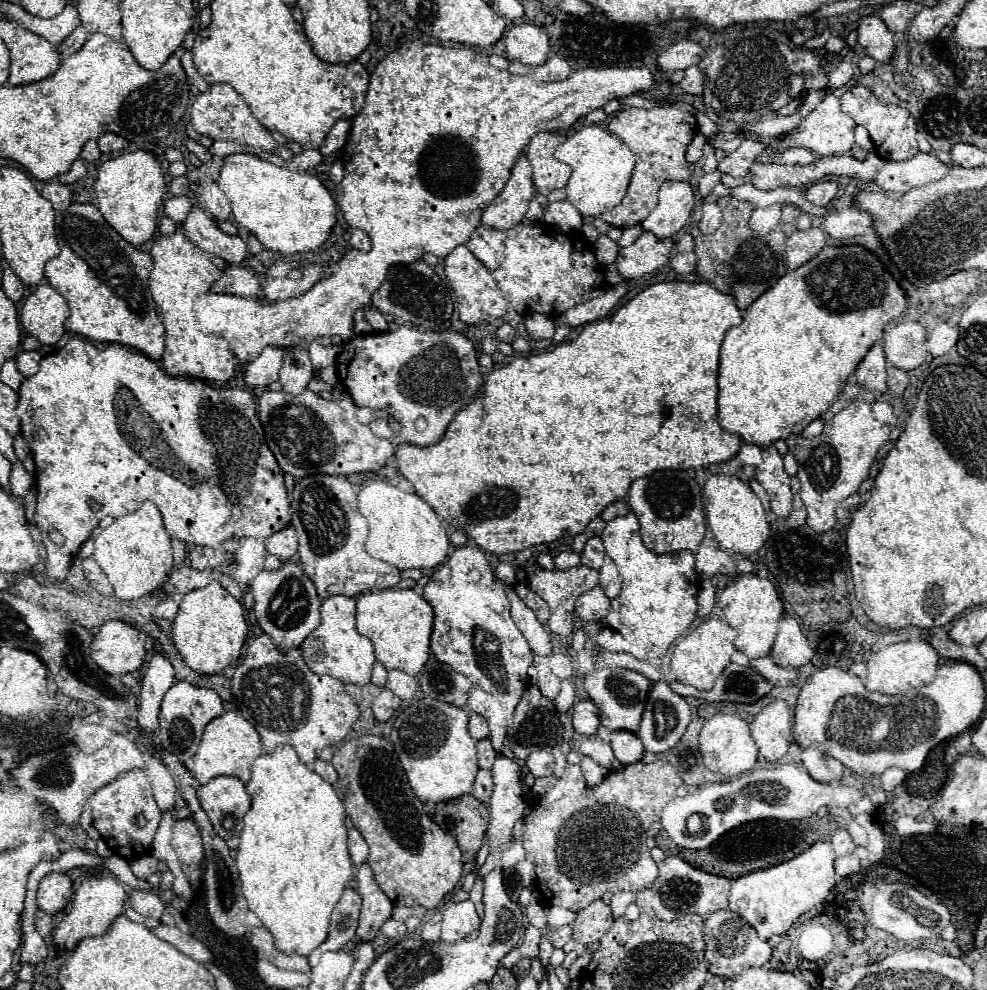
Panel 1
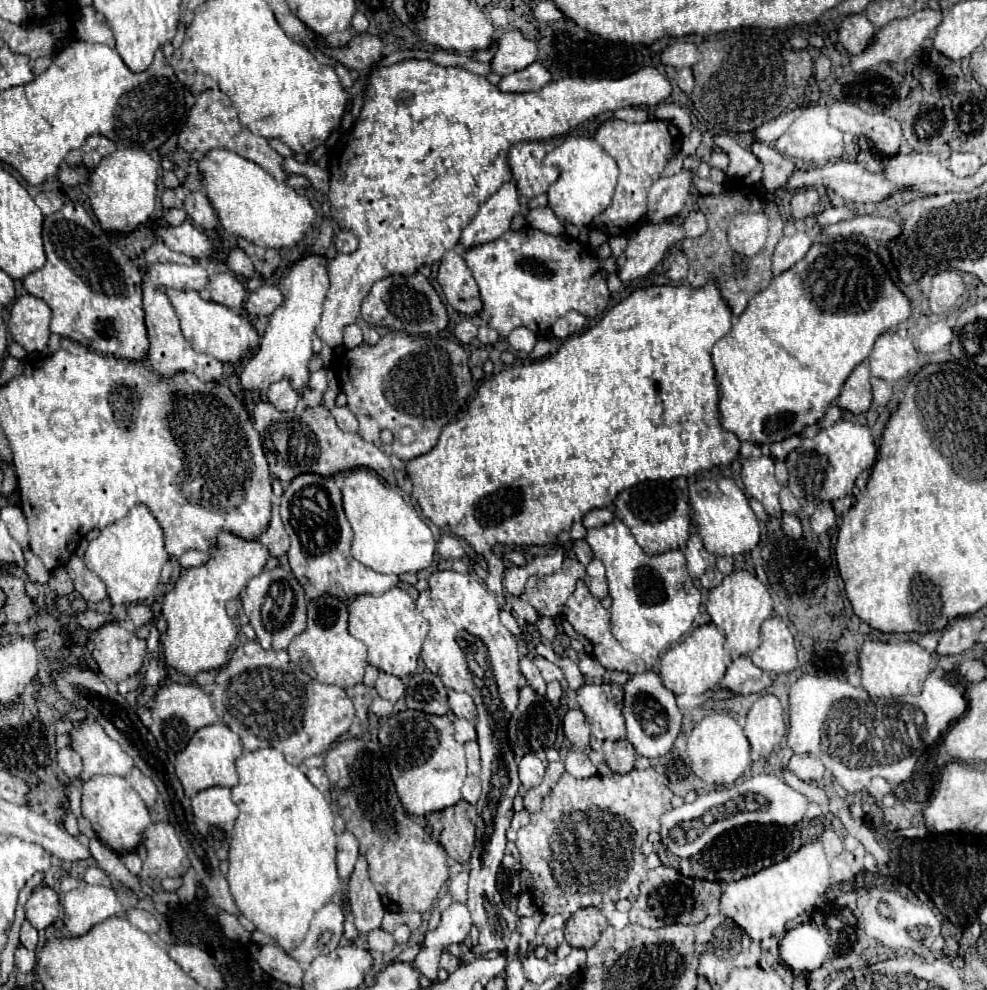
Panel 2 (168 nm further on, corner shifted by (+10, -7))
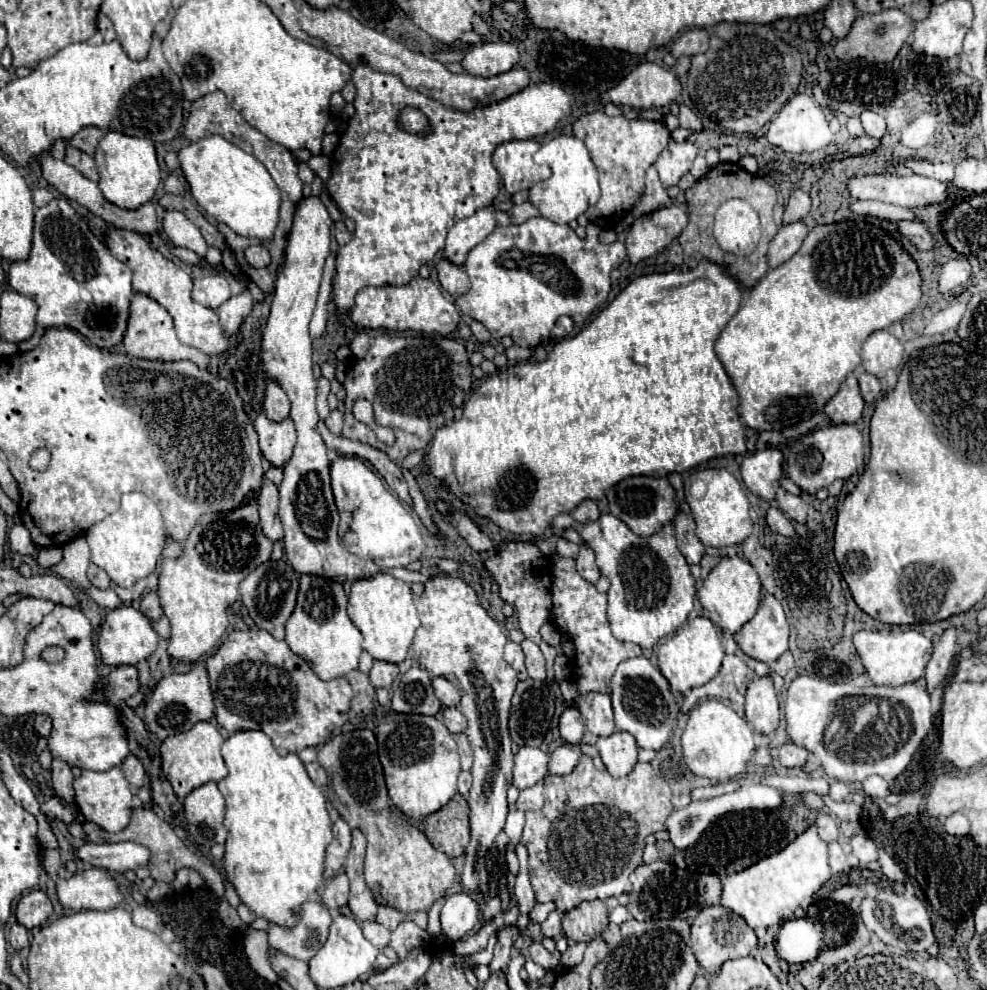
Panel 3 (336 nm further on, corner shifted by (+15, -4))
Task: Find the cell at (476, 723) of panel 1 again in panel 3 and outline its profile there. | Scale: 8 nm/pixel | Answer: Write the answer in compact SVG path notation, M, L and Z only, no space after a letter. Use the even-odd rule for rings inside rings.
M445 707L443 709L443 723L451 733L461 733L467 729L467 719L459 713L457 707Z

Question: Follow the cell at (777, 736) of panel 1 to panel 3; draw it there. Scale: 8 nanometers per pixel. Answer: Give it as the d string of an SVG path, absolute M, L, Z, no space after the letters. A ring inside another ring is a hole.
M755 677L745 695L745 713L749 723L759 733L771 733L779 725L779 701L773 687L773 679L767 677Z

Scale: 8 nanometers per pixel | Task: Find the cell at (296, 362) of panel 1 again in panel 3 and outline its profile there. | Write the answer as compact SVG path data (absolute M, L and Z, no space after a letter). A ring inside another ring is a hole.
M277 383L267 385L263 409L265 409L267 419L271 419L275 423L279 423L279 421L283 421L283 419L289 417L289 399L287 399L285 391Z

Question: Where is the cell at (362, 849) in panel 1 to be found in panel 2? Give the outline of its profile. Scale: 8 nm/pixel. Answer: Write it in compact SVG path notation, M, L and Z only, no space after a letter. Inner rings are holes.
M342 832L338 836L338 856L336 856L338 876L342 880L348 880L356 860L358 860L358 840L350 832Z

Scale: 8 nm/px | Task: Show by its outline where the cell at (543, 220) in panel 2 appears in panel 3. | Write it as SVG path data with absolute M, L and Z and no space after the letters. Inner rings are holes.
M525 201L525 203L521 203L521 205L513 205L511 211L507 211L507 215L509 215L511 223L523 223L523 221L527 221L529 217L537 217L539 213L537 213L537 209L535 209L529 201Z

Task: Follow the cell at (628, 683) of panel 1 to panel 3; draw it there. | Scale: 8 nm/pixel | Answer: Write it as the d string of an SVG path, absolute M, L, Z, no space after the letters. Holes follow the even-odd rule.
M585 693L579 697L577 709L593 735L607 737L615 731L611 697L607 693Z

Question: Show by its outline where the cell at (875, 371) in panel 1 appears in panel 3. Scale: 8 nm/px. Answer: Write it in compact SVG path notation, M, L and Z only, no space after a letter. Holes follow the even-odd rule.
M851 373L839 393L825 405L823 413L833 421L833 423L855 423L861 419L863 415L863 397L859 393L859 385L857 385L857 377L855 373Z

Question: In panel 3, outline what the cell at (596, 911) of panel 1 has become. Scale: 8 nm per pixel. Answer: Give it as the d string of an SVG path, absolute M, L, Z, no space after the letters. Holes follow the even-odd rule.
M601 899L583 901L563 917L563 931L569 941L589 943L593 937L599 937L607 929L607 925L609 913L607 905Z

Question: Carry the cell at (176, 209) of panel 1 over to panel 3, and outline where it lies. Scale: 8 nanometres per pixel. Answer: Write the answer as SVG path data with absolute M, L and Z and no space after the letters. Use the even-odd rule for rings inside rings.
M165 211L163 215L163 231L175 247L187 247L195 251L199 257L205 257L207 243L201 231L179 211Z

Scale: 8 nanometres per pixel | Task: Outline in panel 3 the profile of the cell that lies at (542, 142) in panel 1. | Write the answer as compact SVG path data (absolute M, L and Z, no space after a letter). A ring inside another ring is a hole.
M535 139L501 143L493 153L493 165L501 175L507 193L531 189L539 181L547 181L553 171L549 165L535 163L533 153L541 145Z

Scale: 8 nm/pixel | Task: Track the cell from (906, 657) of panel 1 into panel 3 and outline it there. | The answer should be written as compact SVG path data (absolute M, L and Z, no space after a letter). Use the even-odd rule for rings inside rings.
M859 631L853 637L857 653L867 669L867 675L875 685L905 685L923 677L927 661L933 653L933 643L919 631L899 631L899 633L881 633L881 631Z

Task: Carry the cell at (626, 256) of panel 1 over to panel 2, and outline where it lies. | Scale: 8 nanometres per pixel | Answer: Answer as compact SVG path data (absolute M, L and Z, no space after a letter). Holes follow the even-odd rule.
M690 212L684 220L684 224L675 223L675 221L664 222L665 224L646 224L641 226L638 230L638 234L634 238L630 238L628 242L628 248L622 252L622 256L616 260L618 264L618 278L622 282L630 282L630 280L636 280L642 278L642 276L648 276L656 266L662 261L668 249L671 246L681 242L685 238L698 238L706 232L708 224L706 224L706 218L702 212Z

